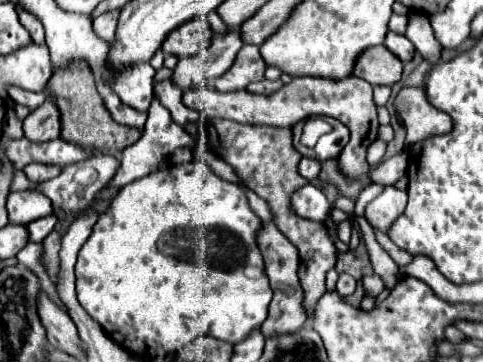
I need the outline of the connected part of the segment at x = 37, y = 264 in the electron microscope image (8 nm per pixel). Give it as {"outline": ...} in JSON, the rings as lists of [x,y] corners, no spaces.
{"outline":[[[29,242],[19,254],[17,254],[17,260],[19,260],[19,266],[25,269],[33,270],[33,274],[39,278],[41,282],[41,288],[45,288],[45,292],[61,306],[61,302],[57,300],[57,294],[55,294],[55,286],[43,266],[43,244],[35,244],[35,242]]]}

